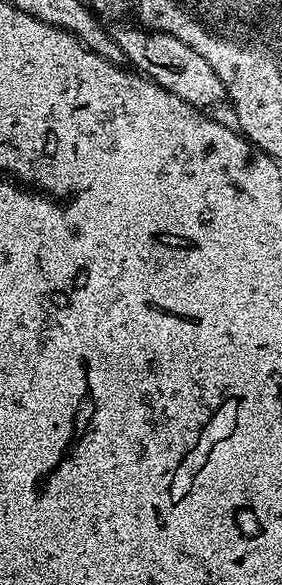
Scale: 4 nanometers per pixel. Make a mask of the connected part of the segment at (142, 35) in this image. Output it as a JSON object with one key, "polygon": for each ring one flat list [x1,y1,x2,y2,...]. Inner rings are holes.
{"polygon":[[147,27,139,28,115,30,114,33,115,41,123,53,123,60,135,72,150,78,166,91,178,95,178,99,201,111,207,110,207,105,212,105,215,101,225,100,222,79,214,75,214,67,210,67,210,63,206,63,206,59,202,59,198,51,186,47,182,39,174,39,174,35,169,33,158,33]]}

